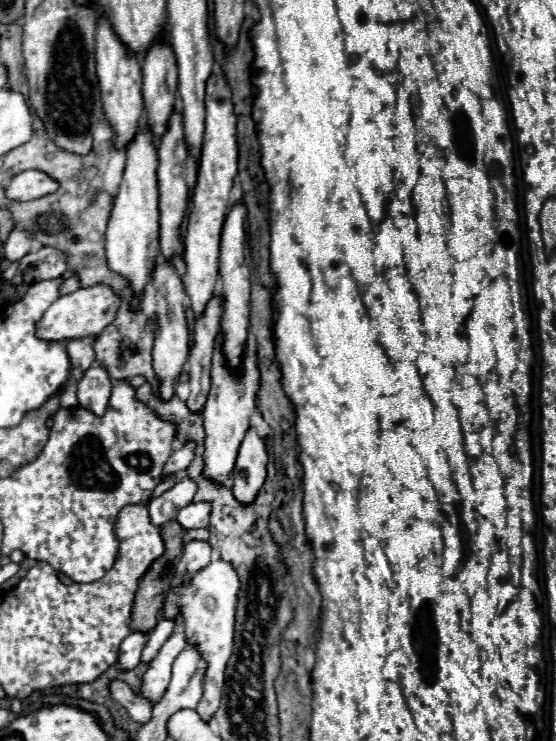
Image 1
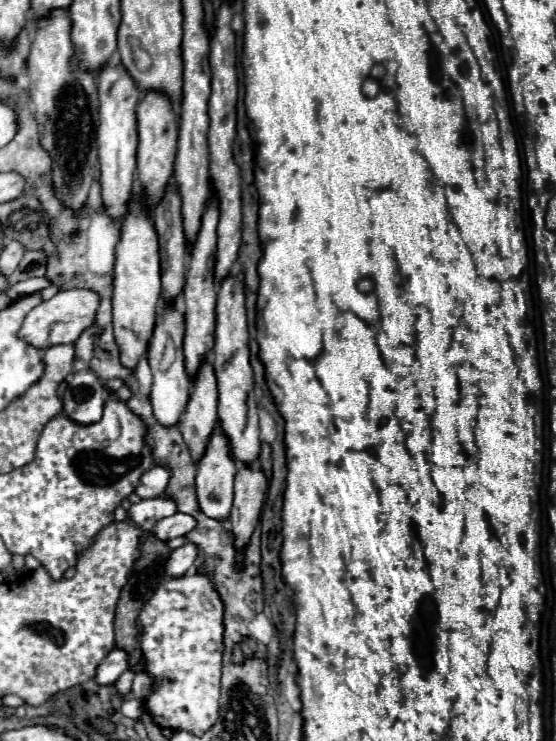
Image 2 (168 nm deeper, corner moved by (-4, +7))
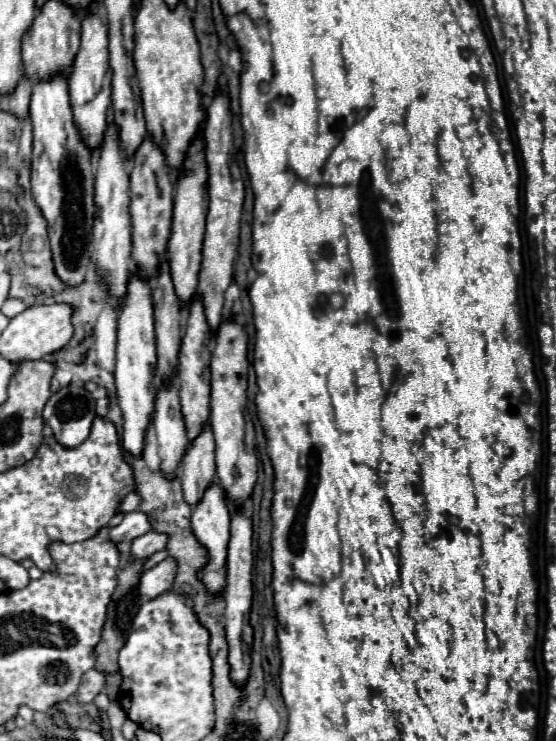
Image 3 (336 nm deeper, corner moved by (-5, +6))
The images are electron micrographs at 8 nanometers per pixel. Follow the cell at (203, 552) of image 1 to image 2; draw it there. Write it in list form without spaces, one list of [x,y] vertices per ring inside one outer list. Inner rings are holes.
[[[184,544],[176,550],[170,552],[170,558],[164,566],[164,574],[168,578],[180,578],[186,574],[186,570],[190,570],[196,562],[196,556],[198,556],[198,548],[194,544]]]

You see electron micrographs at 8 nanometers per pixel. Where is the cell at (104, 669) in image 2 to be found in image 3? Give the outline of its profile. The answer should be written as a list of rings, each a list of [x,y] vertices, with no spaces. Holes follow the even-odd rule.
[[[89,669],[83,679],[81,679],[81,687],[77,691],[77,697],[79,697],[79,703],[91,703],[105,687],[105,671],[99,671],[99,669]]]

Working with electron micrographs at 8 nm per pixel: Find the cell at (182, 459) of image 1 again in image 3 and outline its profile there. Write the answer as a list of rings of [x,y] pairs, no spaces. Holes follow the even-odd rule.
[[[131,491],[123,501],[121,501],[121,507],[119,507],[119,511],[123,511],[123,513],[129,513],[129,511],[135,511],[137,507],[141,505],[141,495],[137,493],[137,491]]]

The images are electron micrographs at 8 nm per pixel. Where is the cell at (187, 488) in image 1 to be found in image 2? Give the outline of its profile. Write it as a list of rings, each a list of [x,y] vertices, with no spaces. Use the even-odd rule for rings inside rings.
[[[170,498],[140,500],[128,508],[128,520],[144,532],[152,532],[154,524],[166,516],[176,514],[176,504]]]

